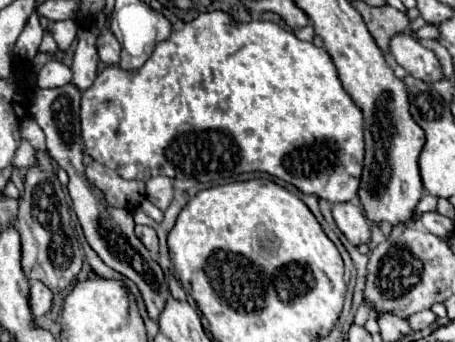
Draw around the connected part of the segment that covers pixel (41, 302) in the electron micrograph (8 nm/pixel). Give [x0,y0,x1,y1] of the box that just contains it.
[28,281,52,321]

